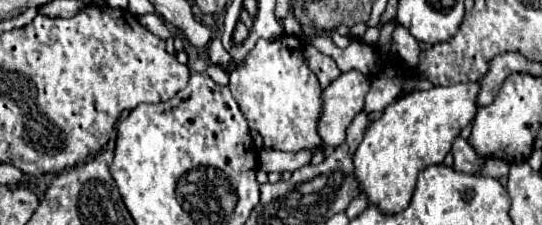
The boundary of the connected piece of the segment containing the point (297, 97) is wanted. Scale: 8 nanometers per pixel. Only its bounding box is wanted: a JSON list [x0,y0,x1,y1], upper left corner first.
[229,34,323,152]

